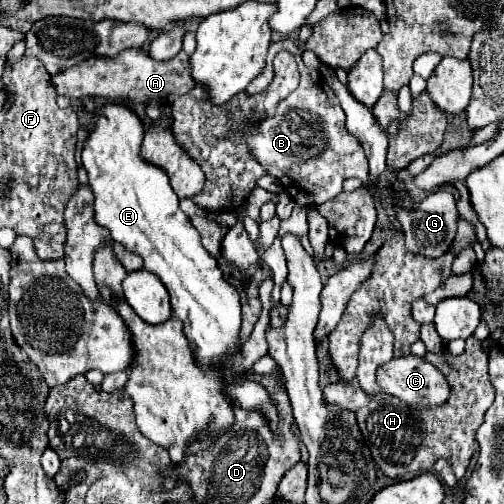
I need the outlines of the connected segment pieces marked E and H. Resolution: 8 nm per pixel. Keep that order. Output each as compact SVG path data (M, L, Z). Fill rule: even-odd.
M108 103L94 111L96 121L92 123L88 137L82 145L82 167L88 173L88 183L94 191L94 221L110 231L110 237L122 243L128 251L140 255L144 259L144 267L160 277L164 287L170 293L170 305L174 315L184 323L186 339L194 351L194 359L200 367L208 367L210 363L228 361L228 355L240 353L238 333L240 333L240 297L238 291L222 277L214 257L202 249L202 241L198 231L192 229L190 219L182 213L178 205L178 197L170 189L170 181L162 169L154 165L146 165L138 157L138 149L144 137L144 127L138 115L122 103Z
M472 335L466 339L466 349L460 357L454 357L448 351L426 351L424 359L438 367L438 371L446 377L450 385L450 397L444 405L412 407L384 393L376 393L374 399L368 397L354 381L338 381L326 385L324 397L328 403L356 413L364 441L372 451L372 459L376 461L378 469L382 469L388 477L402 481L408 477L422 475L430 471L440 457L444 457L450 461L456 479L462 479L474 451L478 451L474 433L478 425L484 421L484 413L494 401L494 387L490 385L488 375L488 351L484 351L482 343Z

